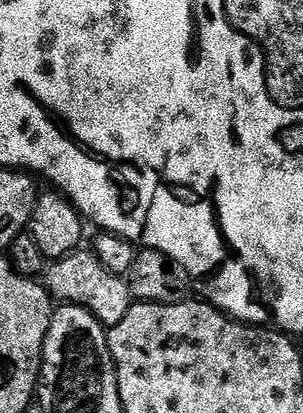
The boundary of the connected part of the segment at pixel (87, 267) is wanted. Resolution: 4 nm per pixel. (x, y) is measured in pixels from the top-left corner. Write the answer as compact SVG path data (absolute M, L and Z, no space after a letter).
M82 247L76 253L61 257L52 262L43 274L43 284L49 290L54 302L66 305L78 305L91 311L102 325L112 327L127 315L135 302L129 293L129 283L124 277L117 277L88 248Z

